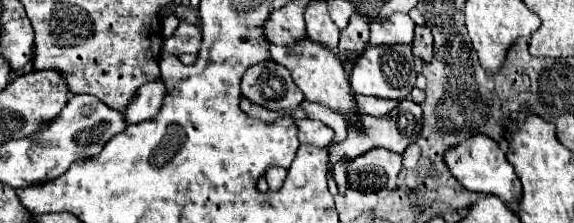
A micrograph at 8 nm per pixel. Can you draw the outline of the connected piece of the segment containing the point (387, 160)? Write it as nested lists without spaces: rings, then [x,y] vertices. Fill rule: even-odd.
[[[371,149],[363,157],[347,163],[347,181],[363,193],[391,191],[395,189],[397,175],[401,171],[401,155],[387,149]]]

